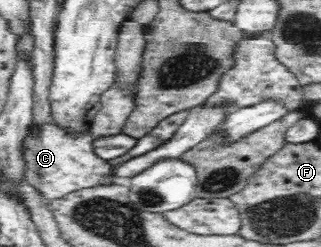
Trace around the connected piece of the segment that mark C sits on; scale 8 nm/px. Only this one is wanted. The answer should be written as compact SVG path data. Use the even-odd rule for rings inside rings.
M48 121L41 128L32 125L23 139L24 178L41 191L47 201L60 199L79 189L124 183L124 179L113 172L114 165L96 155L93 141L90 131L74 133L57 127L53 121Z

